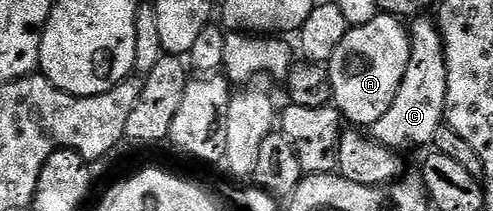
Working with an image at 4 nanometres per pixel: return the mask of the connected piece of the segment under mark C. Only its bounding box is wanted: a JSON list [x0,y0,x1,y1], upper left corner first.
[372,17,448,149]

